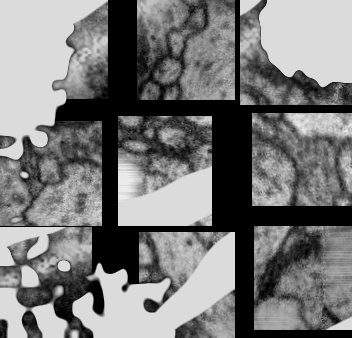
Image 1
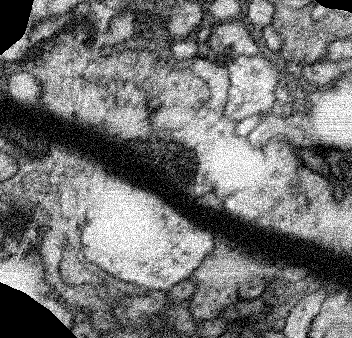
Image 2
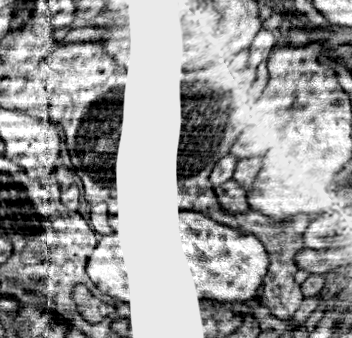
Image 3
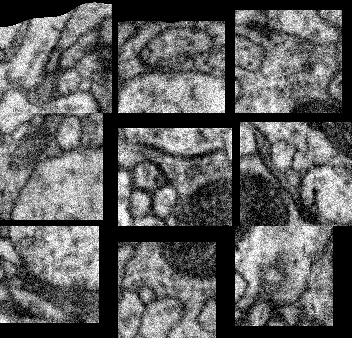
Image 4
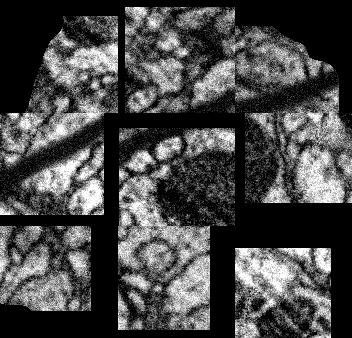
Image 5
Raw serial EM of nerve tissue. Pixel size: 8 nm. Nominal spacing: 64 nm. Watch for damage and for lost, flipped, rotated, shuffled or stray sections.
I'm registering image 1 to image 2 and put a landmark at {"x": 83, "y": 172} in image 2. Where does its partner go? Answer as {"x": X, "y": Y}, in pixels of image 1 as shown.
{"x": 5, "y": 175}

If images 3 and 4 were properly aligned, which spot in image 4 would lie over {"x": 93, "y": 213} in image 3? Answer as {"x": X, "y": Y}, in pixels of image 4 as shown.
{"x": 248, "y": 143}

